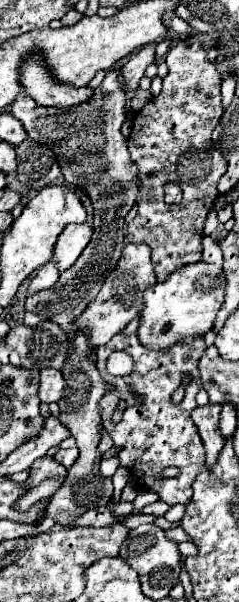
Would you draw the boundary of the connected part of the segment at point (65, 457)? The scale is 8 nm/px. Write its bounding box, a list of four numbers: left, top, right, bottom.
[54,447,78,467]

